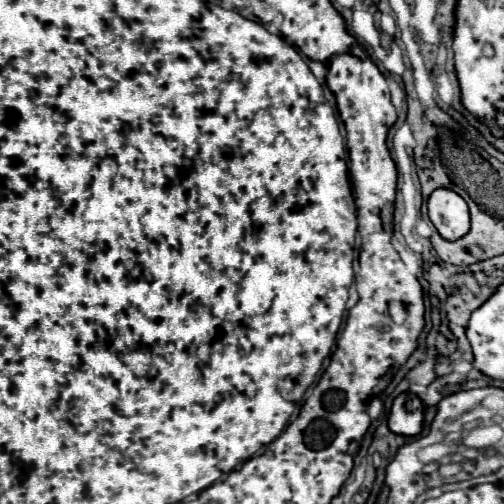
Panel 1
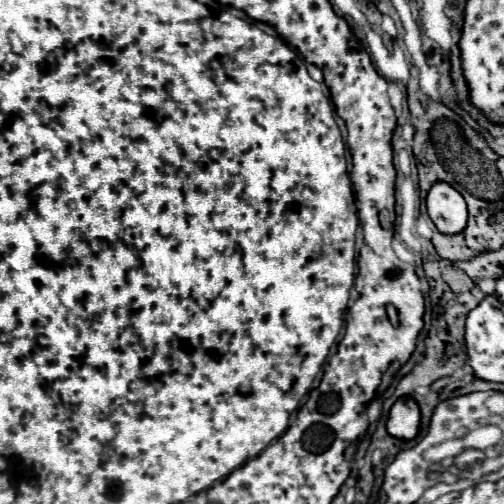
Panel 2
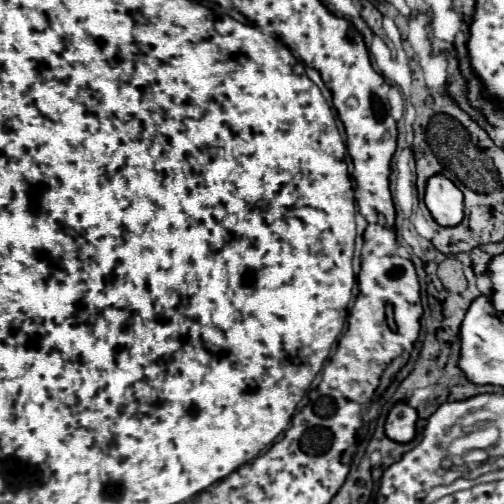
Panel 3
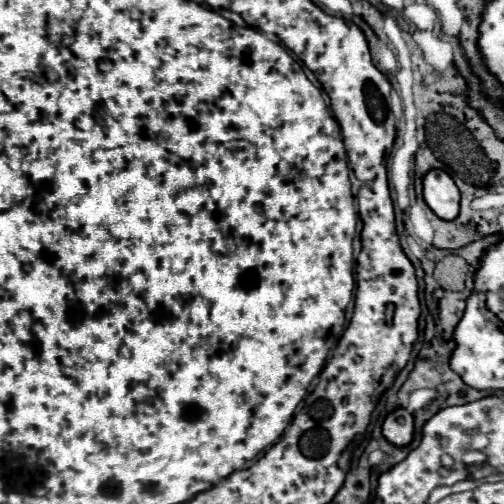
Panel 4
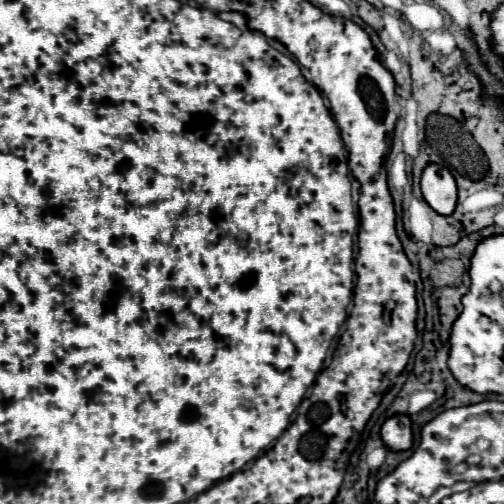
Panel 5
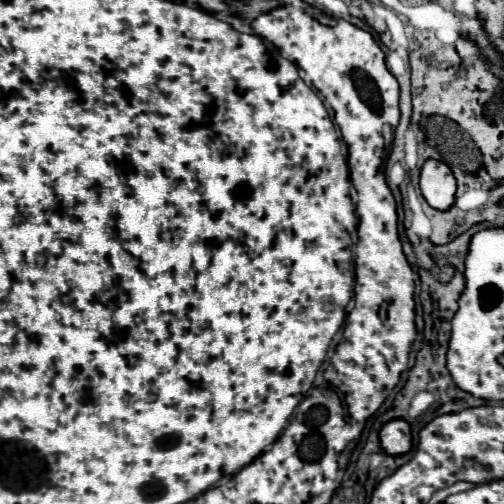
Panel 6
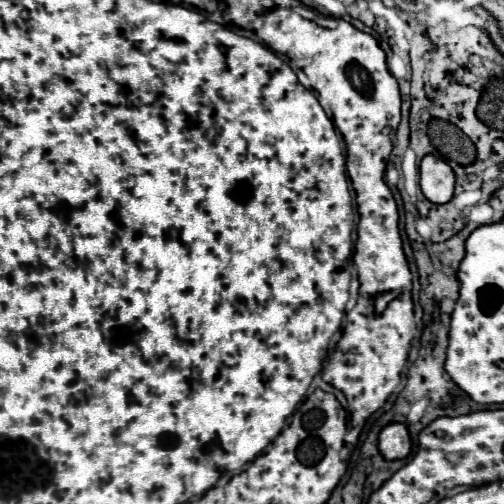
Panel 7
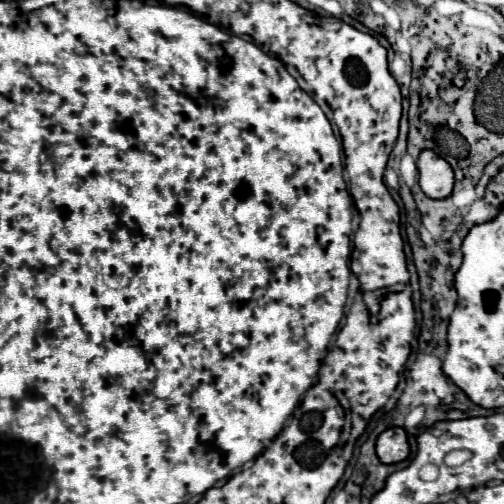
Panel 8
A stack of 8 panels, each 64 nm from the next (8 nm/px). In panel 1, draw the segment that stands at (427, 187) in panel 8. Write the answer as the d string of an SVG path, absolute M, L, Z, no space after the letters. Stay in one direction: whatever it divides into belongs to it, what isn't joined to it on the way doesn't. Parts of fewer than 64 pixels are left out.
M438 188L428 198L428 216L444 240L458 240L470 230L470 212L456 192Z

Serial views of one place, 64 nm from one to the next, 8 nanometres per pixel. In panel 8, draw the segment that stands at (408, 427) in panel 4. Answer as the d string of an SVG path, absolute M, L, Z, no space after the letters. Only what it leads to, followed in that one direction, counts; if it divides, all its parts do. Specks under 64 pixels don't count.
M388 428L378 436L376 454L384 464L402 462L408 458L408 452L410 452L410 446L408 446L408 436L404 428Z

